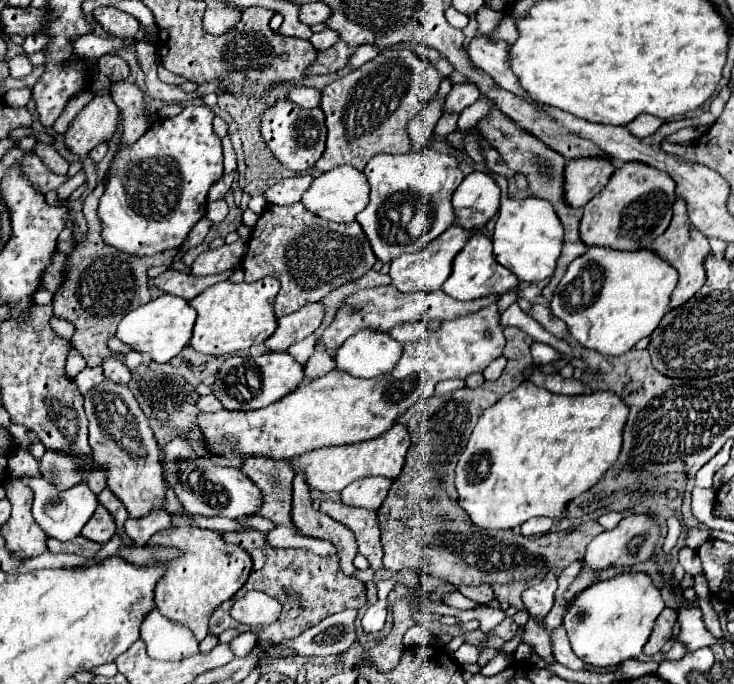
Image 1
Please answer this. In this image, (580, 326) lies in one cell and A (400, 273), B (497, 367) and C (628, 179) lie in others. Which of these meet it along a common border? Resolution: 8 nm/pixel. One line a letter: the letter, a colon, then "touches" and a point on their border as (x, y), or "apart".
A: apart
B: apart
C: touches (619, 250)

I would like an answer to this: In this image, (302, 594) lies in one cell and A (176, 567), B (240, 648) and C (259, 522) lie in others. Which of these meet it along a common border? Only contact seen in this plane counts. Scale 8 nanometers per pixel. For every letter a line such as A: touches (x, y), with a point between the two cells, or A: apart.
A: touches (246, 553)
B: touches (256, 634)
C: touches (255, 528)

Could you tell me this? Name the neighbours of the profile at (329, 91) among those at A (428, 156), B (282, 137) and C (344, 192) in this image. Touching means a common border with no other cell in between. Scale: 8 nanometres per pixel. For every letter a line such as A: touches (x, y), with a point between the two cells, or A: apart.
A: touches (384, 153)
B: touches (325, 139)
C: touches (338, 166)

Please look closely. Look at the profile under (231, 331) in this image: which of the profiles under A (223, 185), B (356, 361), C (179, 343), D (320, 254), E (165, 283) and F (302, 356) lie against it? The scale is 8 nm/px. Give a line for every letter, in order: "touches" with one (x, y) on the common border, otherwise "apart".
A: apart
B: apart
C: touches (194, 322)
D: touches (275, 295)
E: touches (207, 287)
F: apart

